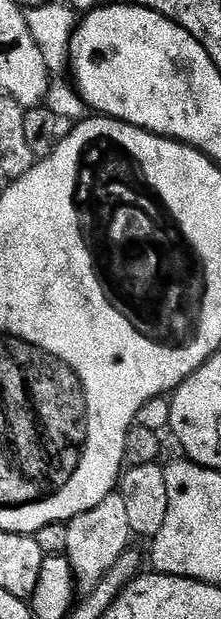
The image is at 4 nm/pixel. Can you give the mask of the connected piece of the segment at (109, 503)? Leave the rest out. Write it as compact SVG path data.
M119 494L103 498L99 506L87 510L68 521L67 546L64 555L69 558L69 565L73 567L73 579L82 589L93 588L115 566L115 562L124 552L130 551L131 522L127 522L127 506Z

